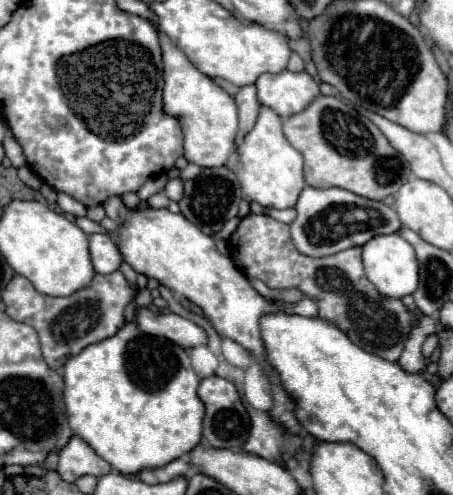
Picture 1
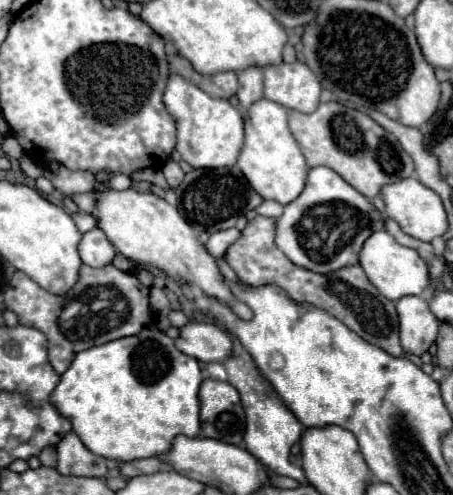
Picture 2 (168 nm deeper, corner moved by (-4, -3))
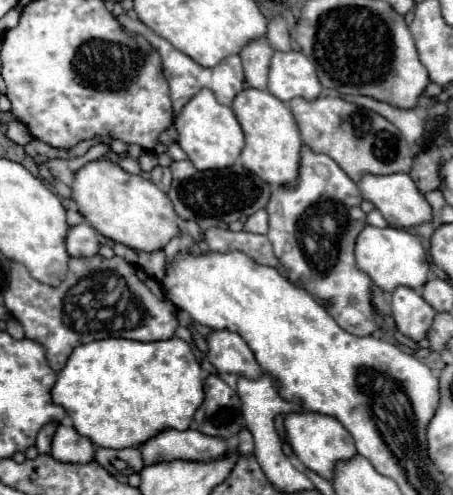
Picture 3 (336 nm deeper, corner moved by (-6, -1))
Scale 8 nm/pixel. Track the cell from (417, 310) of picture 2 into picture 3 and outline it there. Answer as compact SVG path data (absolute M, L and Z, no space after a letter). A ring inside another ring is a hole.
M400 286L392 294L390 302L392 302L392 316L396 320L396 328L404 336L416 342L424 340L436 314L434 308L426 304L424 298L416 290L406 288L406 286Z

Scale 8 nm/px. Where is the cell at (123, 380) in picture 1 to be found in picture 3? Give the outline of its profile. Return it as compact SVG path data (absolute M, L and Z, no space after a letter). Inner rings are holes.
M106 338L82 344L74 348L74 352L70 354L52 390L52 402L66 410L78 434L90 438L92 444L100 448L112 450L124 450L130 446L138 448L168 428L188 430L194 412L202 404L202 398L204 398L202 368L196 356L192 354L188 342L180 338L168 338L158 342Z

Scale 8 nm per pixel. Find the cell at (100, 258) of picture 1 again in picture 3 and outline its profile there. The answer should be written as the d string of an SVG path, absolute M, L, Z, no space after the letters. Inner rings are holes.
M78 224L70 228L66 236L66 246L70 256L92 258L98 254L98 248L102 246L102 236L90 224Z

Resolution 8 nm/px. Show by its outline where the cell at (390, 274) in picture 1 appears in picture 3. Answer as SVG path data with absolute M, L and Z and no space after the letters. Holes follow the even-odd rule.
M366 226L356 240L356 264L362 272L366 272L376 286L380 286L384 292L392 294L398 286L408 286L414 290L420 290L428 282L428 260L426 252L420 244L420 240L402 228L376 228Z

